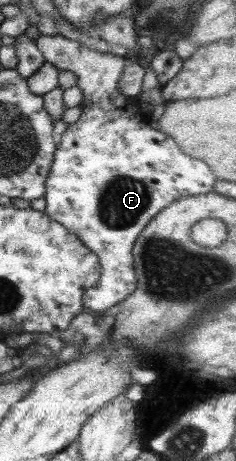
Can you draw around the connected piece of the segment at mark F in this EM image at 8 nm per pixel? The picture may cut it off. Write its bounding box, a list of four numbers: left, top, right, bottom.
[34,35,216,312]

